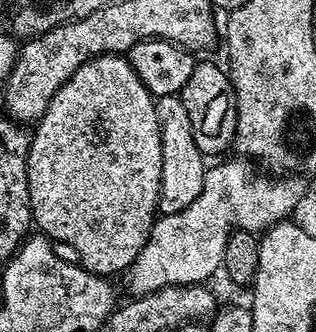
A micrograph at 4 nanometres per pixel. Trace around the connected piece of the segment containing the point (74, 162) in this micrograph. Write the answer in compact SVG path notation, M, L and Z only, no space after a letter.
M123 55L99 56L86 62L78 70L74 70L72 77L54 94L50 106L44 111L44 115L40 117L35 128L31 133L28 146L28 189L30 190L30 206L35 227L57 245L65 244L66 247L73 248L77 256L75 259L87 272L93 272L95 276L105 278L115 277L115 272L127 273L134 258L138 258L142 246L146 246L146 242L150 238L152 221L158 215L157 204L159 202L160 175L162 174L162 138L158 126L155 99L148 93L146 86L142 86L138 74L134 74L134 70Z

